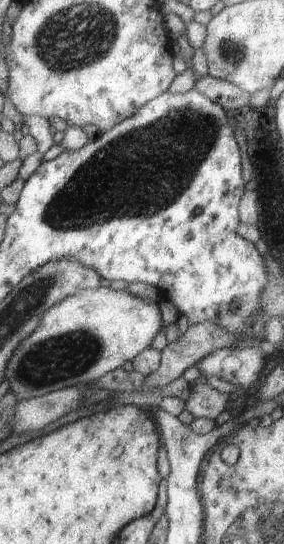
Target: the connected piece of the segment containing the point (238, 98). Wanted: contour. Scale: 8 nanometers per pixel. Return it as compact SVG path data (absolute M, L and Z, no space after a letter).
M209 74L196 81L193 89L218 103L228 113L229 109L238 109L248 105L251 96L251 94L238 88L235 84L214 78Z

